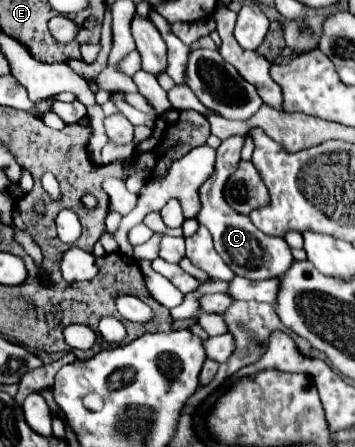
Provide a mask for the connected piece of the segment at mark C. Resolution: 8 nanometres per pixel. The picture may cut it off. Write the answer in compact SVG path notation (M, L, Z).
M233 135L225 141L221 141L221 145L217 147L217 163L215 163L215 171L213 175L205 181L205 185L201 187L201 211L197 215L199 223L205 225L215 241L215 249L217 253L223 257L223 261L241 277L259 281L259 279L271 279L271 277L281 277L291 265L293 265L293 255L291 255L291 247L287 245L285 239L281 237L269 237L263 231L259 231L249 215L237 213L233 211L233 207L229 207L229 203L225 201L223 189L227 179L237 171L239 161L241 161L241 149L243 149L245 137L243 135Z

